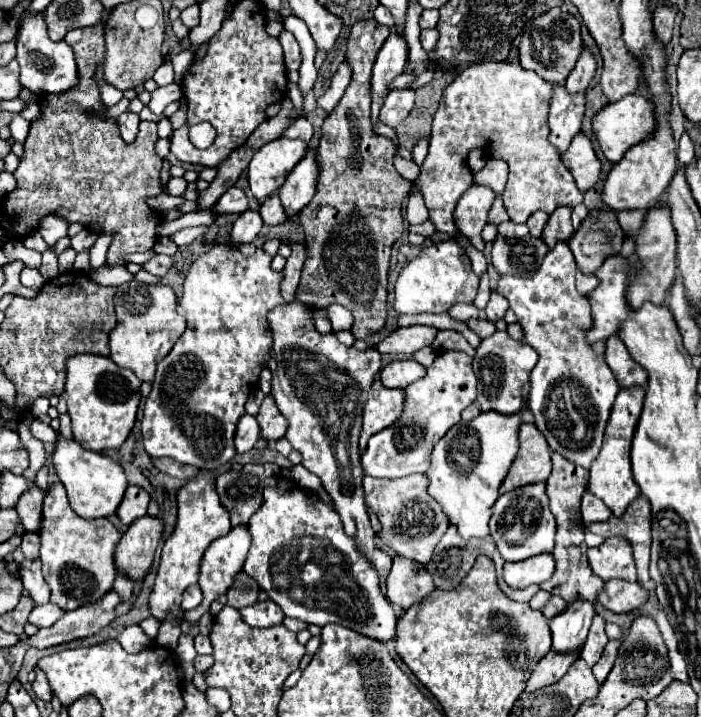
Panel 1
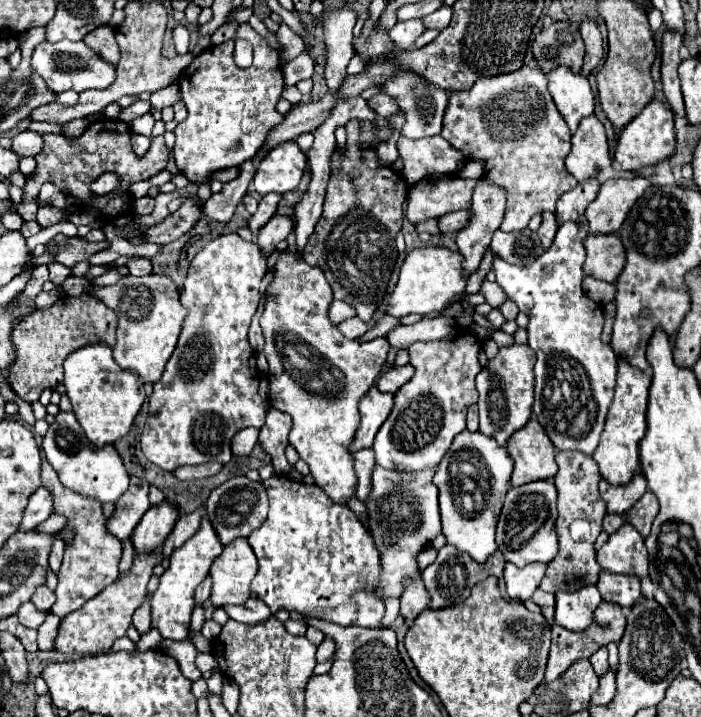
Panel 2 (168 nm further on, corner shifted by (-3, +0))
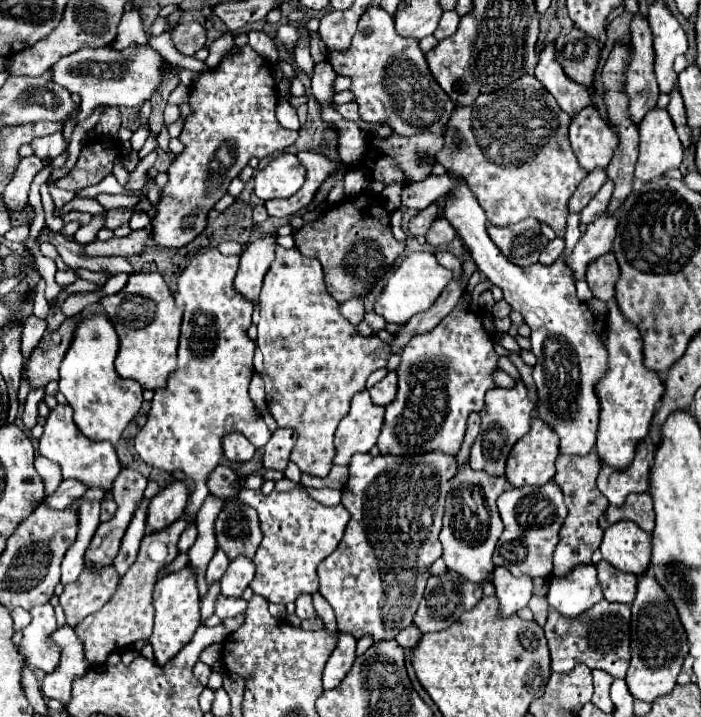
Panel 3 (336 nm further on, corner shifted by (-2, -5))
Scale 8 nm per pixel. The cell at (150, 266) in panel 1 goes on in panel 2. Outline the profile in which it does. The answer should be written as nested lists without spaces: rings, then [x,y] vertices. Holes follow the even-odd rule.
[[[146,258],[144,260],[130,260],[128,268],[130,268],[132,276],[148,276],[148,274],[152,274],[152,262],[146,260]]]

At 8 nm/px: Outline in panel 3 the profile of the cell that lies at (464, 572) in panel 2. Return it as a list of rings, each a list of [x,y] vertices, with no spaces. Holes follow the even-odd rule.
[[[447,571],[439,577],[429,577],[427,587],[425,587],[425,597],[419,603],[419,609],[413,617],[413,623],[419,627],[421,633],[431,633],[431,631],[443,631],[451,623],[455,623],[465,611],[473,609],[483,597],[483,585],[473,585],[473,583],[463,583],[459,575],[453,575],[453,571]]]

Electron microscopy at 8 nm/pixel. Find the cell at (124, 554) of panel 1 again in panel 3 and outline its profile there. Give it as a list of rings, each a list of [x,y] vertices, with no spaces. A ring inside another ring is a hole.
[[[173,481],[165,489],[161,489],[149,503],[149,515],[147,515],[147,527],[153,531],[159,531],[167,525],[171,525],[175,519],[179,519],[185,511],[185,505],[189,501],[189,491],[183,481]]]

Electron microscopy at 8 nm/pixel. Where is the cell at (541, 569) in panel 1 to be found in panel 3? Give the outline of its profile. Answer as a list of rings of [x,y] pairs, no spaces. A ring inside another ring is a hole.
[[[495,567],[491,583],[499,601],[499,617],[509,617],[527,607],[533,591],[531,577],[513,577],[505,567]]]

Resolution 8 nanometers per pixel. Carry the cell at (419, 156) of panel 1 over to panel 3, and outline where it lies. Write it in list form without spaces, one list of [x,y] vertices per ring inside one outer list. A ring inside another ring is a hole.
[[[369,5],[359,19],[351,47],[345,51],[329,51],[327,61],[337,75],[351,79],[349,91],[355,95],[359,119],[365,123],[387,123],[399,135],[415,135],[425,129],[439,133],[455,109],[455,103],[431,75],[419,41],[401,37],[395,31],[393,15],[381,7]]]

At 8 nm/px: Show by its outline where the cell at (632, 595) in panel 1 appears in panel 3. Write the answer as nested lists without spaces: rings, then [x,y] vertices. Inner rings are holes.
[[[607,561],[597,563],[599,583],[603,587],[603,595],[611,603],[631,603],[637,591],[637,577],[631,573],[623,573],[609,565]]]

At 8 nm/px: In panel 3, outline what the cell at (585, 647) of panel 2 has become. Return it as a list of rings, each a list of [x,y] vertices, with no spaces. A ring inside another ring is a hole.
[[[601,599],[591,609],[577,617],[565,617],[553,607],[549,607],[545,637],[551,651],[551,669],[557,673],[567,673],[569,667],[585,663],[589,669],[601,669],[613,679],[625,679],[631,661],[631,607],[623,603],[609,603]],[[611,623],[611,629],[605,625]]]

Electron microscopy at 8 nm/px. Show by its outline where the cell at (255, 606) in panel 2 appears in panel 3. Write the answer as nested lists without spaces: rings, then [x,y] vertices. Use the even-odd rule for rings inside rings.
[[[219,595],[217,601],[215,601],[215,615],[221,617],[221,619],[243,615],[245,611],[247,611],[247,601],[243,601],[243,599]]]

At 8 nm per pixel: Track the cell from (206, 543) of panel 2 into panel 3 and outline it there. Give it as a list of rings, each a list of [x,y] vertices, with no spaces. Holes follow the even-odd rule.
[[[187,565],[185,569],[169,573],[163,579],[159,579],[153,591],[153,603],[155,603],[155,627],[151,635],[151,645],[155,651],[157,665],[165,667],[193,639],[197,627],[201,625],[201,615],[199,615],[201,597],[197,591],[193,569]]]

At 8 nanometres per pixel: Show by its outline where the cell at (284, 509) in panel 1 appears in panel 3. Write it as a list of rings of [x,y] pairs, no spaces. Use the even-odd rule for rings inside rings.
[[[243,489],[235,499],[235,503],[243,503],[253,507],[259,515],[259,527],[263,533],[263,541],[253,557],[257,567],[255,579],[251,581],[251,589],[255,595],[265,597],[269,603],[295,603],[301,593],[315,593],[319,587],[317,565],[331,555],[339,541],[343,539],[345,527],[351,519],[343,505],[325,507],[311,499],[305,489],[291,489],[287,493],[271,491],[263,495],[261,491]]]

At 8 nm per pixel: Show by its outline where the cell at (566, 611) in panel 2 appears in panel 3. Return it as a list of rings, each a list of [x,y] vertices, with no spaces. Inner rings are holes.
[[[575,565],[565,577],[551,579],[547,601],[567,617],[581,615],[603,599],[595,565]]]

